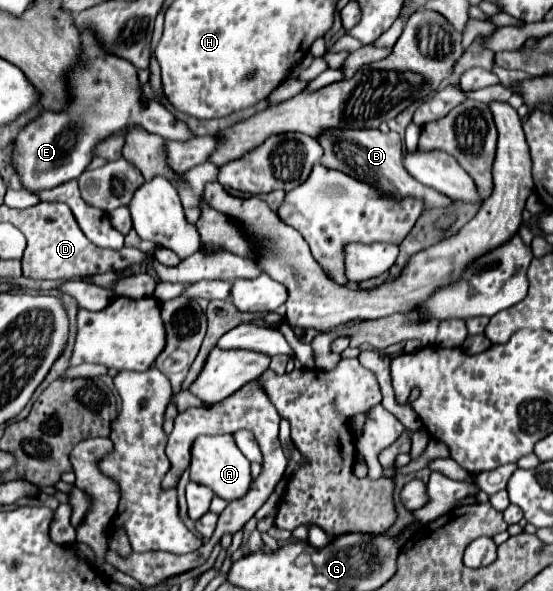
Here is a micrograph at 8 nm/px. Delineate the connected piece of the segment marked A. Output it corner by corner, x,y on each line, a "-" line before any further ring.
230,434
226,436
200,436
192,442
192,460
190,460
190,480
204,484
214,490
216,496
232,502
242,498
250,488
250,462
234,446

